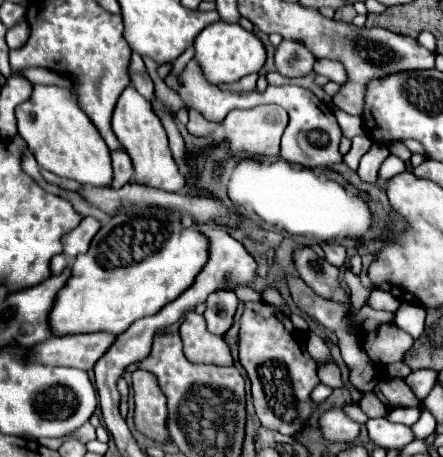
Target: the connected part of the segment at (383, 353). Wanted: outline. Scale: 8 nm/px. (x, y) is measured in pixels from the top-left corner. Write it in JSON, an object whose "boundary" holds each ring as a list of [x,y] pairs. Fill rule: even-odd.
{"boundary":[[[382,324],[370,332],[364,340],[364,349],[370,360],[380,366],[402,361],[414,338],[400,330],[395,324]]]}

